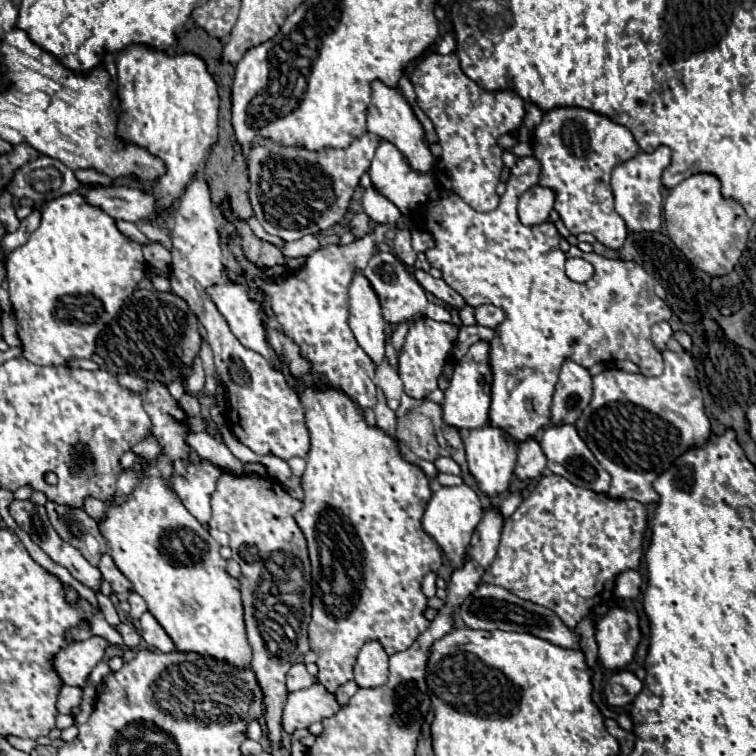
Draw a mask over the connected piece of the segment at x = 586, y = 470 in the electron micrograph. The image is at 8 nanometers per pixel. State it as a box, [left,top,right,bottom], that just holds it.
[539,424,611,494]

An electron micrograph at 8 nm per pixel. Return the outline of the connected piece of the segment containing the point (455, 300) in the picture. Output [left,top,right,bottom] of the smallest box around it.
[415,270,465,310]

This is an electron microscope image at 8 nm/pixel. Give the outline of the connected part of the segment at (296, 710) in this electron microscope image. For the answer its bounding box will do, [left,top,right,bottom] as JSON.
[283,684,339,734]

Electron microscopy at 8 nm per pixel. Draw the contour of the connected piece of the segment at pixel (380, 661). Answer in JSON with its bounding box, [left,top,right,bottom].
[355,640,387,688]

